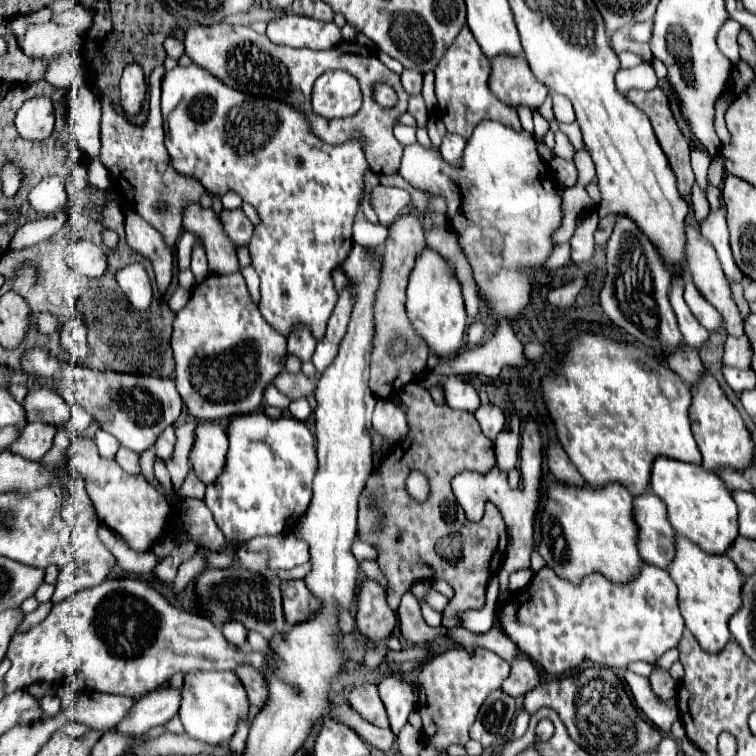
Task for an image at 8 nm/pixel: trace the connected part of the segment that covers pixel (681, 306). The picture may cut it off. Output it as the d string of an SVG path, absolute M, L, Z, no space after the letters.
M678 271L678 275L672 275L670 303L672 303L672 309L674 309L676 317L678 317L678 327L680 327L680 333L684 337L684 343L688 343L690 347L696 347L698 349L708 339L708 331L692 315L692 311L688 309L682 293L684 293L684 277Z

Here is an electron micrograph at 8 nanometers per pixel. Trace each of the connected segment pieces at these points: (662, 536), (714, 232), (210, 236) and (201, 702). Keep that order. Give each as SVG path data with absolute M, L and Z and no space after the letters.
M644 493L634 497L634 521L638 525L638 553L646 563L652 563L656 567L666 569L668 561L672 561L674 555L674 529L668 523L666 517L666 505L654 495L654 493Z
M720 207L716 213L710 211L708 219L700 225L700 231L712 243L712 247L716 249L718 261L722 265L722 271L724 271L726 279L730 283L744 283L744 281L748 281L748 277L734 263L734 257L732 257L732 251L730 251L728 227L726 227L726 211L724 211L724 207Z
M198 201L186 205L184 209L184 229L202 235L210 271L216 273L234 273L240 269L234 243L228 241L228 233L224 233L224 223L220 221L220 213L210 207L202 207Z
M198 671L188 673L182 685L180 719L186 733L206 745L226 745L242 721L250 719L246 691L234 671Z

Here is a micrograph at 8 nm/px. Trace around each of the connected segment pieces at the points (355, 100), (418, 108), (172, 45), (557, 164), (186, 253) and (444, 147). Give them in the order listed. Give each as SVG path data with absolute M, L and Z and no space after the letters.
M328 71L316 79L312 89L312 113L327 119L351 117L360 105L360 87L348 71Z
M422 95L410 97L408 113L410 113L410 115L414 115L414 119L418 121L418 125L426 125L426 123L428 123L428 111L426 111L426 105L424 105Z
M168 37L168 39L164 41L164 49L166 49L166 53L168 53L172 59L180 59L180 57L184 55L184 45L182 45L182 41L178 41L176 37Z
M555 156L549 165L558 183L562 183L564 187L574 187L576 185L578 171L576 171L574 161L566 161L561 157Z
M188 231L182 233L180 241L176 243L176 257L178 257L178 267L180 269L188 269L190 267L190 251L192 251L192 243L196 241L196 237Z
M448 133L440 145L440 153L448 163L456 163L464 151L464 145L466 145L466 141L460 139L460 135Z

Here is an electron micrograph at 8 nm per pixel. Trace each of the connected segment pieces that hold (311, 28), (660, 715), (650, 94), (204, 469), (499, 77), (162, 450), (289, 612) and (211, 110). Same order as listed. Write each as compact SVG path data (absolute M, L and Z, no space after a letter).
M286 13L284 19L268 23L266 35L276 45L308 47L314 51L332 49L342 39L334 23L320 23L294 13Z
M626 671L626 681L632 689L632 695L640 709L646 713L646 717L664 733L670 733L672 721L678 717L678 705L676 699L660 699L646 677L636 675L632 671Z
M656 87L652 91L632 91L628 97L640 111L648 115L658 137L658 143L666 153L672 171L676 173L680 195L690 197L694 185L694 171L690 165L690 145L686 143L684 135L680 133L672 117L666 95L662 93L662 89Z
M196 423L194 445L190 451L190 467L202 483L214 483L224 467L228 439L218 423Z
M494 59L488 87L510 107L538 109L548 93L548 87L532 75L526 59Z
M168 427L154 441L154 451L160 459L168 459L172 455L172 449L174 449L174 427Z
M284 581L284 589L280 589L280 593L286 627L292 627L292 623L300 623L300 619L308 619L308 615L312 615L312 595L304 587L304 581Z
M178 65L176 69L166 71L164 83L162 83L162 115L164 115L164 125L168 131L166 149L172 157L172 165L176 167L176 171L182 171L184 175L198 177L202 187L212 195L224 195L226 191L236 191L244 201L248 201L258 211L260 223L256 225L256 231L252 233L252 239L250 239L250 259L252 259L252 267L256 269L256 273L260 277L260 305L258 305L258 309L260 309L262 317L282 335L290 335L296 325L304 325L310 329L310 333L316 339L322 339L326 333L326 323L338 303L338 293L334 287L332 273L344 263L344 259L348 257L348 253L352 249L352 225L354 225L354 217L358 213L360 199L364 193L364 173L368 171L364 151L352 149L352 147L328 145L328 143L320 141L314 135L310 121L308 121L308 115L302 109L290 107L288 103L278 101L278 99L262 99L262 97L242 93L238 89L232 89L232 87L224 85L218 77L214 77L212 73L204 71L198 65L188 65L188 67Z

